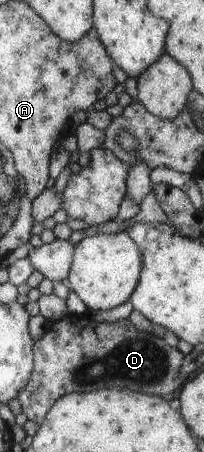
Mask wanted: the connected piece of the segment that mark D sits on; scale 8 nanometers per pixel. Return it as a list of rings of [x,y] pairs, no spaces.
[[[63,312],[59,317],[47,321],[44,332],[44,336],[33,346],[35,366],[31,378],[24,390],[16,396],[28,420],[38,425],[45,422],[49,409],[55,406],[57,400],[63,395],[88,393],[101,389],[130,389],[148,395],[171,397],[188,377],[181,370],[184,354],[179,352],[177,347],[169,346],[158,336],[139,332],[129,319],[120,319],[115,324],[111,324],[92,320],[89,316]]]

